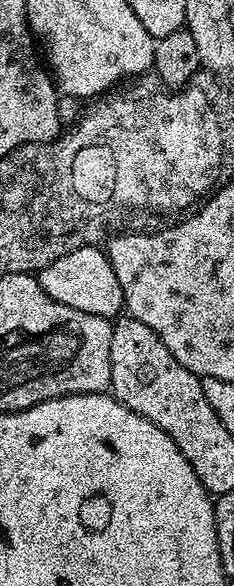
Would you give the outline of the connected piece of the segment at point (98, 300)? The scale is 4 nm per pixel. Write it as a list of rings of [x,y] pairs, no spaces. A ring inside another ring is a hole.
[[[92,246],[78,247],[66,253],[66,257],[58,257],[58,261],[54,261],[49,267],[39,272],[38,278],[42,287],[46,289],[46,293],[54,297],[54,301],[62,301],[62,305],[70,305],[70,309],[82,309],[82,313],[94,313],[94,317],[112,321],[125,310],[122,285],[118,285],[118,273],[114,273],[107,254],[101,248],[99,251]]]

